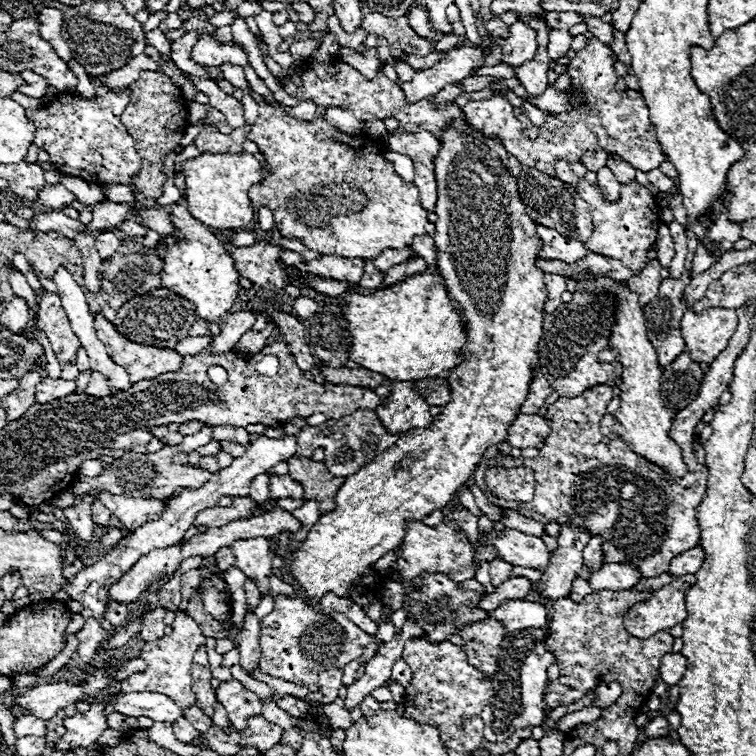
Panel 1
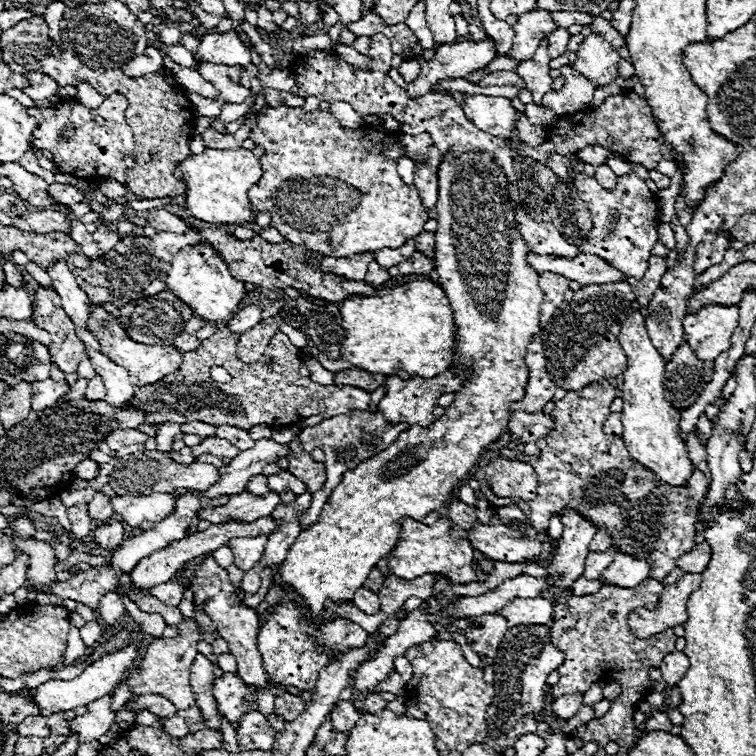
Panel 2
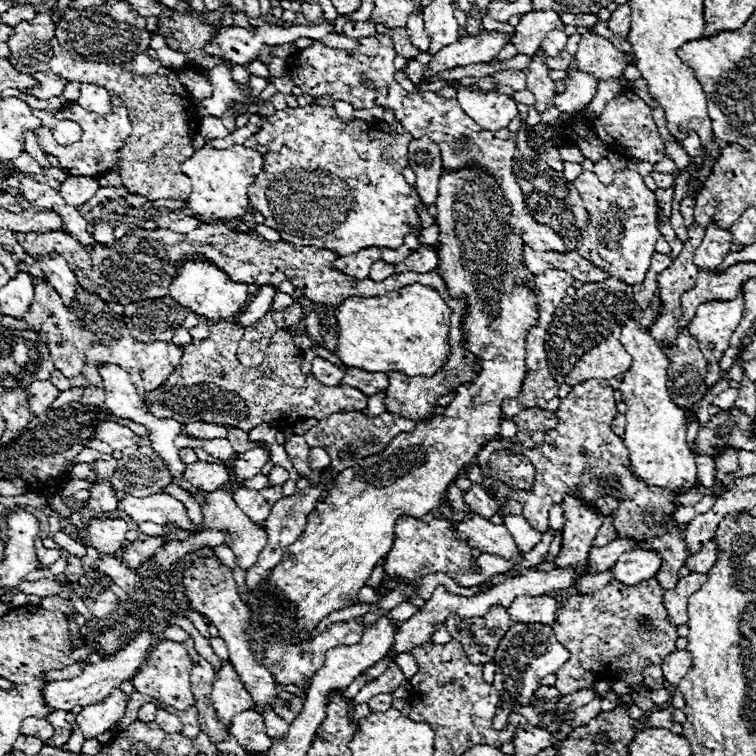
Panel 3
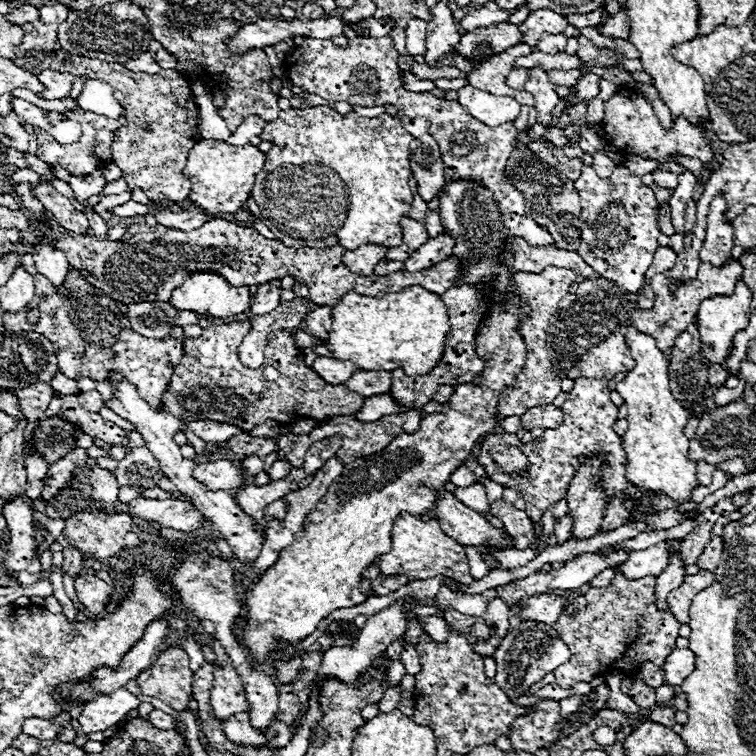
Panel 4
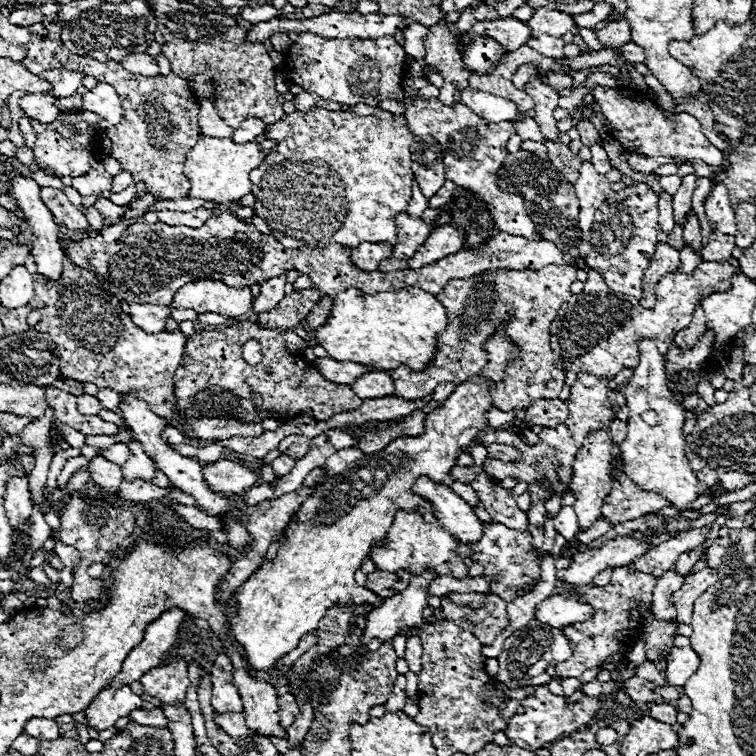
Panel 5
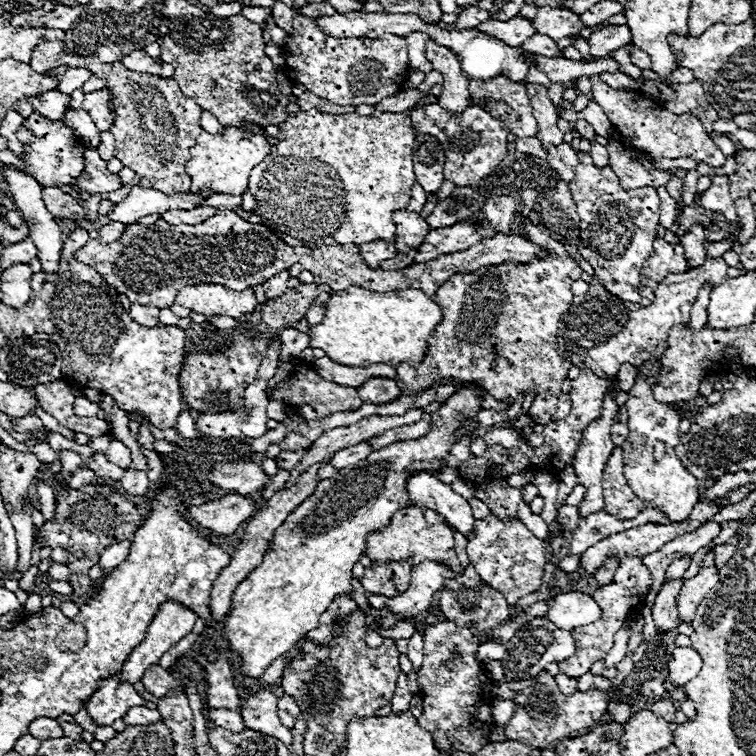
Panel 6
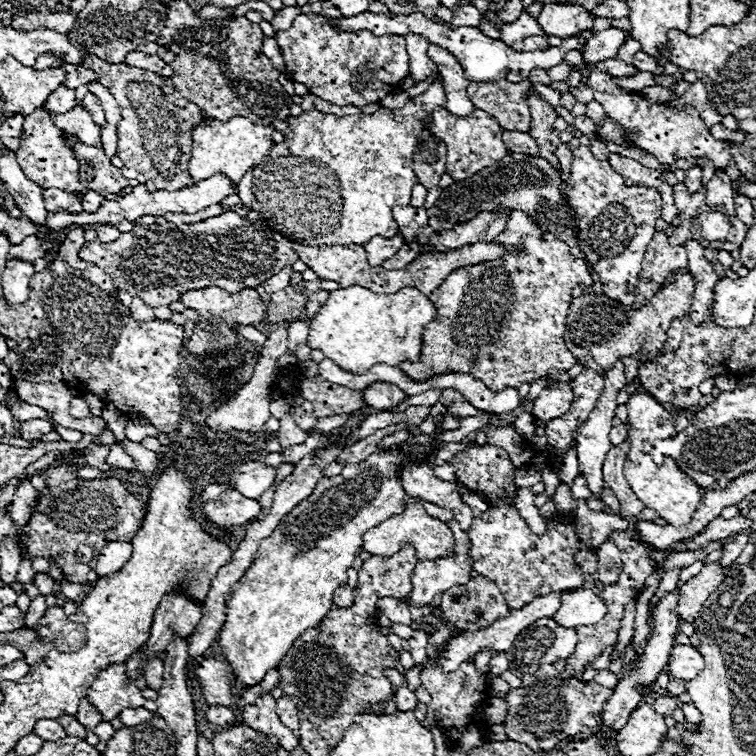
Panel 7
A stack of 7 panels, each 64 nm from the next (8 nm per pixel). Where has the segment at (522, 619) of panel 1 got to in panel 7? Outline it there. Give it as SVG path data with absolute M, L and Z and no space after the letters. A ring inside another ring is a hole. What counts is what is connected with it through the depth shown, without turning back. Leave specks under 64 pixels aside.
M574 590L564 594L560 612L556 614L556 622L564 628L576 628L576 626L590 626L604 618L606 604L600 596L596 596L592 590Z

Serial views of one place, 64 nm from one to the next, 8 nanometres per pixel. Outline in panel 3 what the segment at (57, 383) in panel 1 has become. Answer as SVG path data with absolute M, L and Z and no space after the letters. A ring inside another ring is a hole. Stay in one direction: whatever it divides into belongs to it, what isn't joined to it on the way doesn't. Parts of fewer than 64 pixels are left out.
M38 380L38 382L32 382L28 388L26 388L26 396L28 396L28 408L30 408L30 414L38 416L38 414L44 414L50 404L54 402L54 398L60 394L60 390L56 390L56 386L50 382L50 380Z

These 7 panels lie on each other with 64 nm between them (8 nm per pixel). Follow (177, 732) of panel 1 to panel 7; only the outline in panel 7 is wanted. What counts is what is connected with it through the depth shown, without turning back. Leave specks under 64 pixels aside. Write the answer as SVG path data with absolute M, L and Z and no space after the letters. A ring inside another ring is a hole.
M126 708L124 712L118 714L118 720L122 722L122 726L136 726L144 720L150 720L152 712L146 708Z

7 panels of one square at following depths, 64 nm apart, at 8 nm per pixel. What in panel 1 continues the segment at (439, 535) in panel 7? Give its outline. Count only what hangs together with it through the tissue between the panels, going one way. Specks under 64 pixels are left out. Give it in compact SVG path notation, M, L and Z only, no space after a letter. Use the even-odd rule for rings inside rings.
M408 520L406 534L400 544L398 560L394 562L392 568L402 578L408 578L408 580L420 576L422 572L442 572L454 582L464 582L474 578L472 562L474 562L474 548L466 538L466 532L456 522L446 520L446 522L440 522L438 526L426 526L422 522Z

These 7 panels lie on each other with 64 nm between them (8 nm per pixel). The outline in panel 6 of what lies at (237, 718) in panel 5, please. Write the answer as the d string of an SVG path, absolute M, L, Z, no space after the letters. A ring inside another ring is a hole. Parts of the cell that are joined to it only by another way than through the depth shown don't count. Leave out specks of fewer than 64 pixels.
M210 708L208 718L210 718L216 726L228 728L228 730L232 730L232 732L244 730L244 720L242 720L240 712L232 712L232 710L226 710L226 708Z

